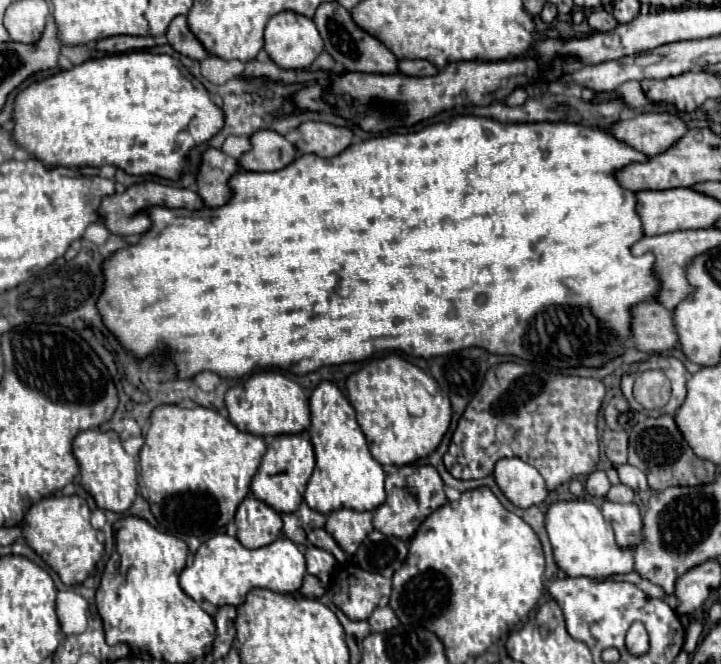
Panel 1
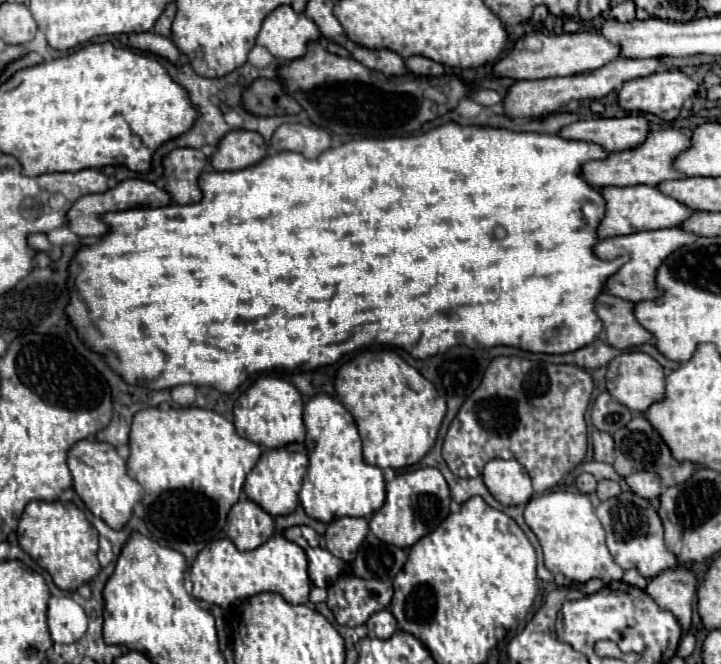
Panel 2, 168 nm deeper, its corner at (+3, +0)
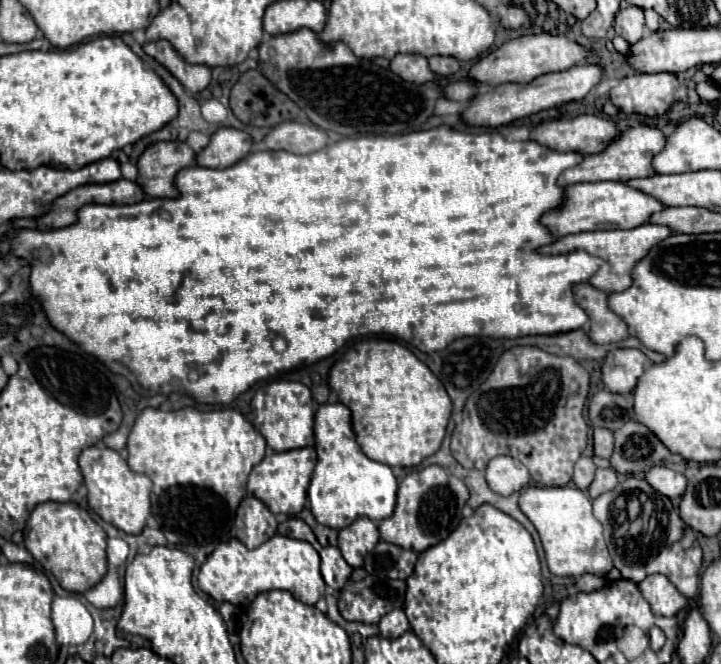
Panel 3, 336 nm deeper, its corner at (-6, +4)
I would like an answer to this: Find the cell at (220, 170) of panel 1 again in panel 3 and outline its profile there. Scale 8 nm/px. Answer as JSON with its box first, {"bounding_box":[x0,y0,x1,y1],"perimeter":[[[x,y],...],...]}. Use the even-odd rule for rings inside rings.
{"bounding_box":[136,142,196,198],"perimeter":[[[154,142],[136,162],[136,184],[150,198],[178,196],[174,186],[174,174],[180,168],[194,164],[196,152],[186,142]]]}

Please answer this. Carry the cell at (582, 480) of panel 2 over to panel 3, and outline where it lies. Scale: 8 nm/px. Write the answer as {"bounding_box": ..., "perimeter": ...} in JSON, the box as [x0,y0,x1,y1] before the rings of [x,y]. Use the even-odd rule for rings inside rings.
{"bounding_box":[572,456,596,490],"perimeter":[[[582,456],[574,466],[574,478],[572,478],[574,486],[580,490],[586,490],[590,486],[590,482],[594,480],[594,472],[596,472],[594,462],[590,458]]]}

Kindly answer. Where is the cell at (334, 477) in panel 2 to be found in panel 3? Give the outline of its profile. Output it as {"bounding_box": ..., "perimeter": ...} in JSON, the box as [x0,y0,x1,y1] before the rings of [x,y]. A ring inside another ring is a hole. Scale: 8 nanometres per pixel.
{"bounding_box":[308,402,396,530],"perimeter":[[[340,402],[336,404],[322,404],[316,412],[314,418],[314,436],[316,436],[316,468],[310,480],[310,488],[308,488],[308,500],[310,500],[310,508],[314,518],[328,528],[334,530],[342,530],[346,526],[350,526],[356,518],[370,518],[370,520],[384,520],[394,512],[396,506],[396,476],[392,474],[388,464],[382,462],[372,462],[358,446],[352,426],[350,426],[350,410],[346,406],[342,406]]]}

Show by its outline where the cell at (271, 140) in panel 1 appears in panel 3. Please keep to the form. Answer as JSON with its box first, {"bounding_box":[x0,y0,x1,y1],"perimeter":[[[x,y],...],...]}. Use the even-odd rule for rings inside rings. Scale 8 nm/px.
{"bounding_box":[196,128,252,168],"perimeter":[[[218,128],[206,148],[196,154],[196,164],[204,168],[226,168],[242,160],[252,148],[252,138],[236,128]]]}

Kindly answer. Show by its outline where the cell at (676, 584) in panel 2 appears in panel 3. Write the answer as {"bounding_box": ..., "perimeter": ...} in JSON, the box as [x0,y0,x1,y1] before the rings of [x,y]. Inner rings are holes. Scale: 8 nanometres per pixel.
{"bounding_box":[638,574,686,616],"perimeter":[[[662,574],[646,576],[638,588],[656,616],[674,616],[686,606],[686,598],[682,598],[682,594],[678,594],[678,590],[674,590],[670,580]]]}

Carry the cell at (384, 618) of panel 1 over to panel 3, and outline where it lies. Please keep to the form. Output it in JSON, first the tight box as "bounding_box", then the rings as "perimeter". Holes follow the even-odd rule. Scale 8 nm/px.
{"bounding_box":[380,610,410,638],"perimeter":[[[392,610],[390,614],[386,614],[382,620],[380,620],[380,636],[382,638],[398,638],[402,636],[404,632],[410,630],[410,624],[408,624],[408,618],[404,614],[404,610]]]}

